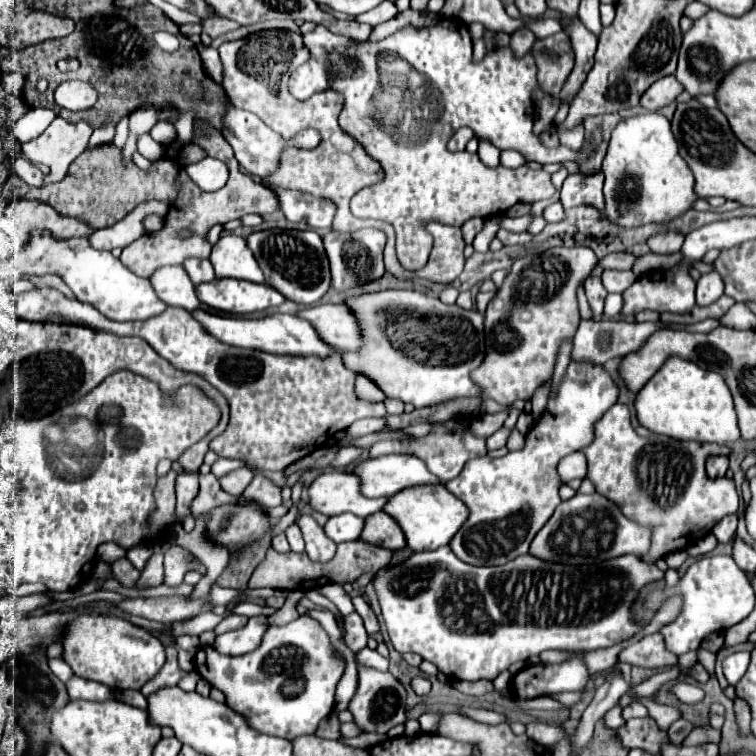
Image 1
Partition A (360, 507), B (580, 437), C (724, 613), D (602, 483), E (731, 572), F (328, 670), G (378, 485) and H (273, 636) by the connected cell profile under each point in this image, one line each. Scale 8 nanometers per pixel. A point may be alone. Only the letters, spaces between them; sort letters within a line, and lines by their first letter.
A
B
C E
D
F H
G

